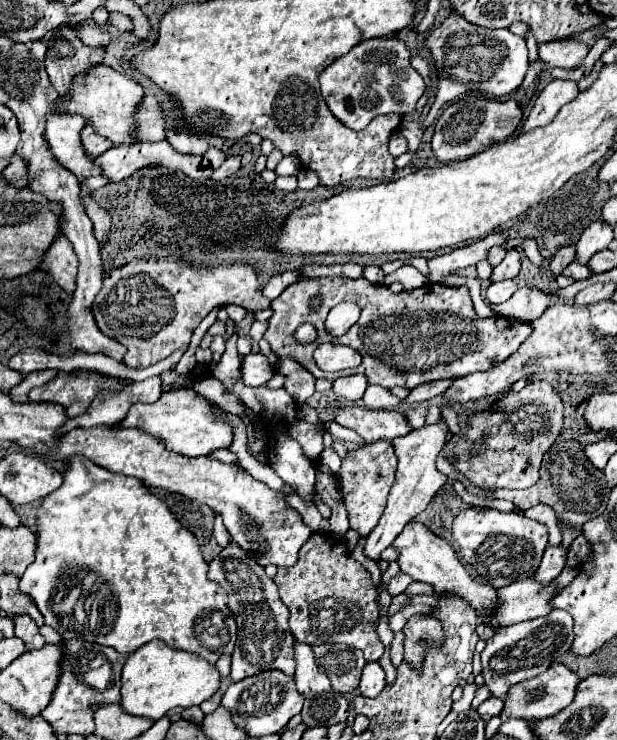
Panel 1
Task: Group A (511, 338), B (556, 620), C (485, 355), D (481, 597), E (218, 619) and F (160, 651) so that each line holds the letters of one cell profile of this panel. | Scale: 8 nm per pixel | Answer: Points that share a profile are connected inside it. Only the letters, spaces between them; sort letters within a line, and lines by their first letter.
A C
B
D
E
F

